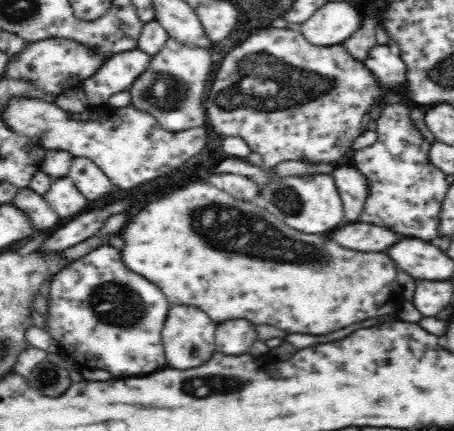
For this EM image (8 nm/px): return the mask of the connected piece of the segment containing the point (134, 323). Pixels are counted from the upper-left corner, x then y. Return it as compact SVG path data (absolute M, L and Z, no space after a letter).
M103 245L91 253L72 261L53 276L49 288L49 301L45 316L46 332L58 341L62 350L74 355L82 369L105 369L113 375L141 375L165 367L162 329L168 316L170 303L153 283L135 275L121 261L115 247Z

